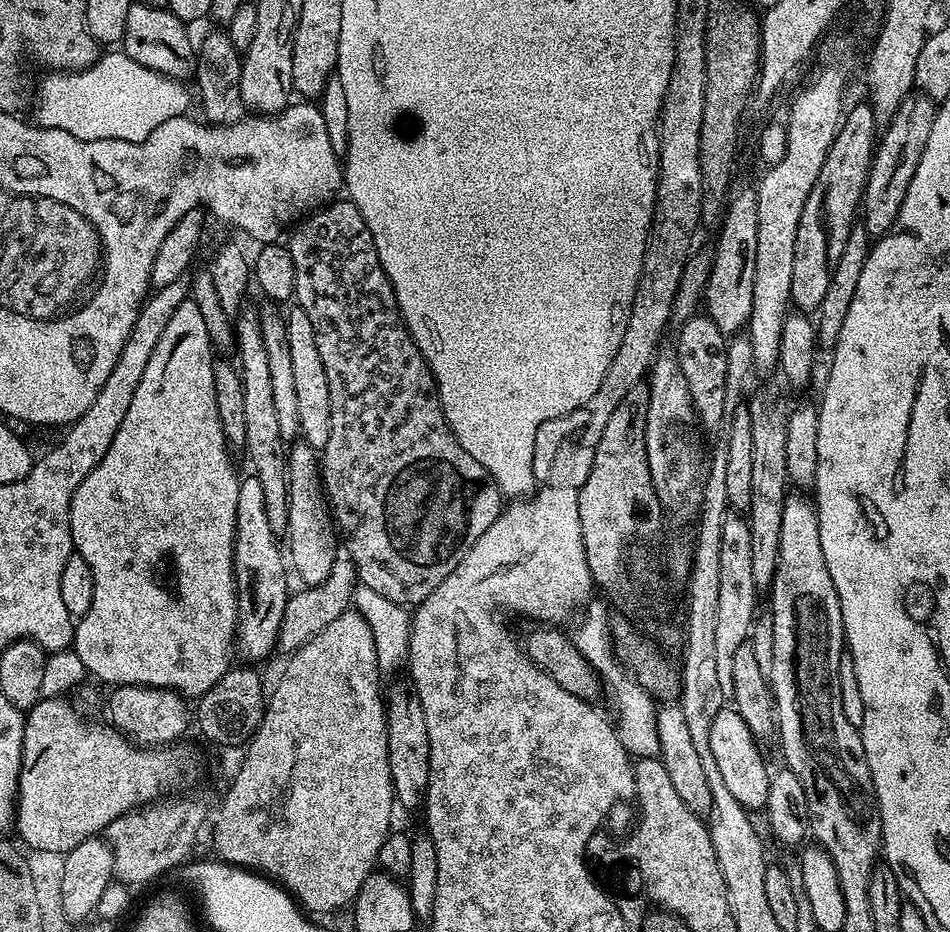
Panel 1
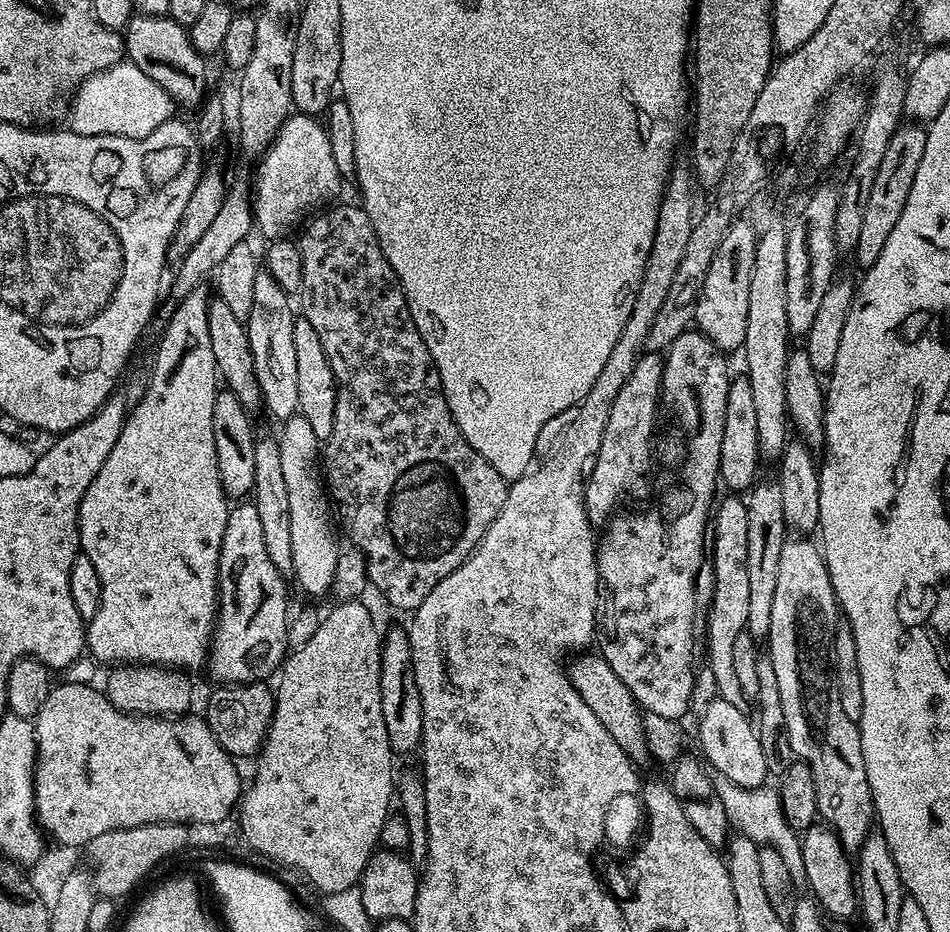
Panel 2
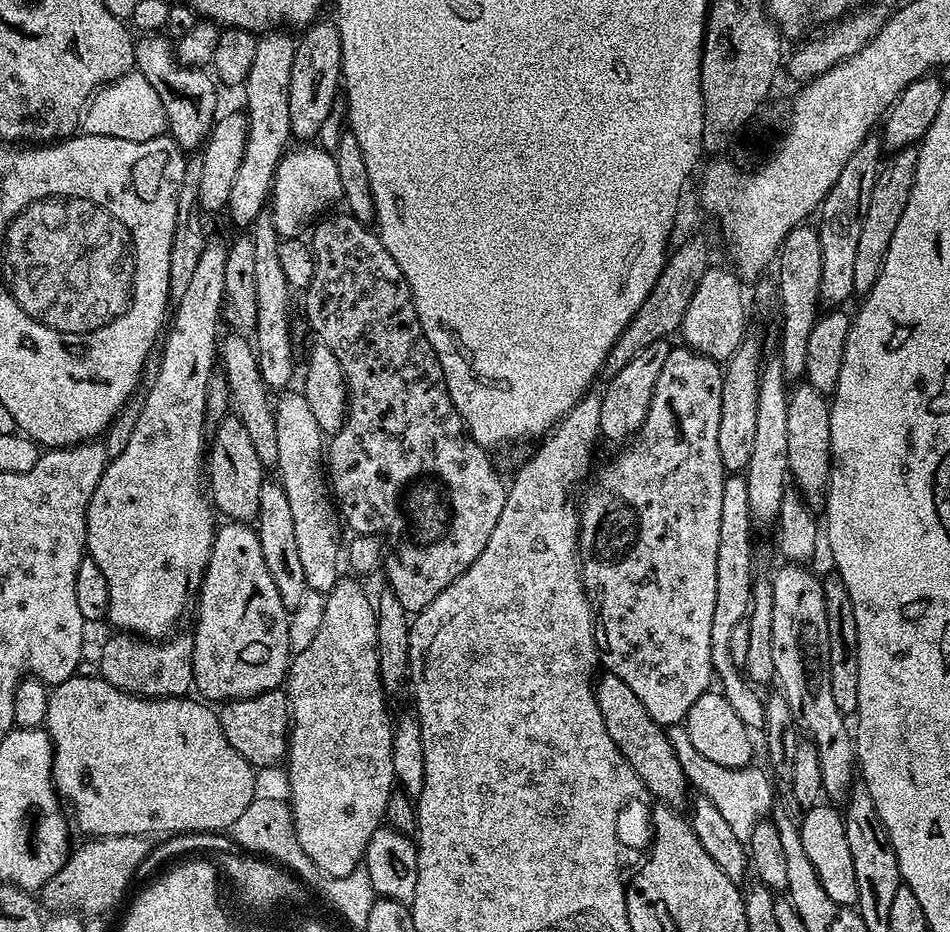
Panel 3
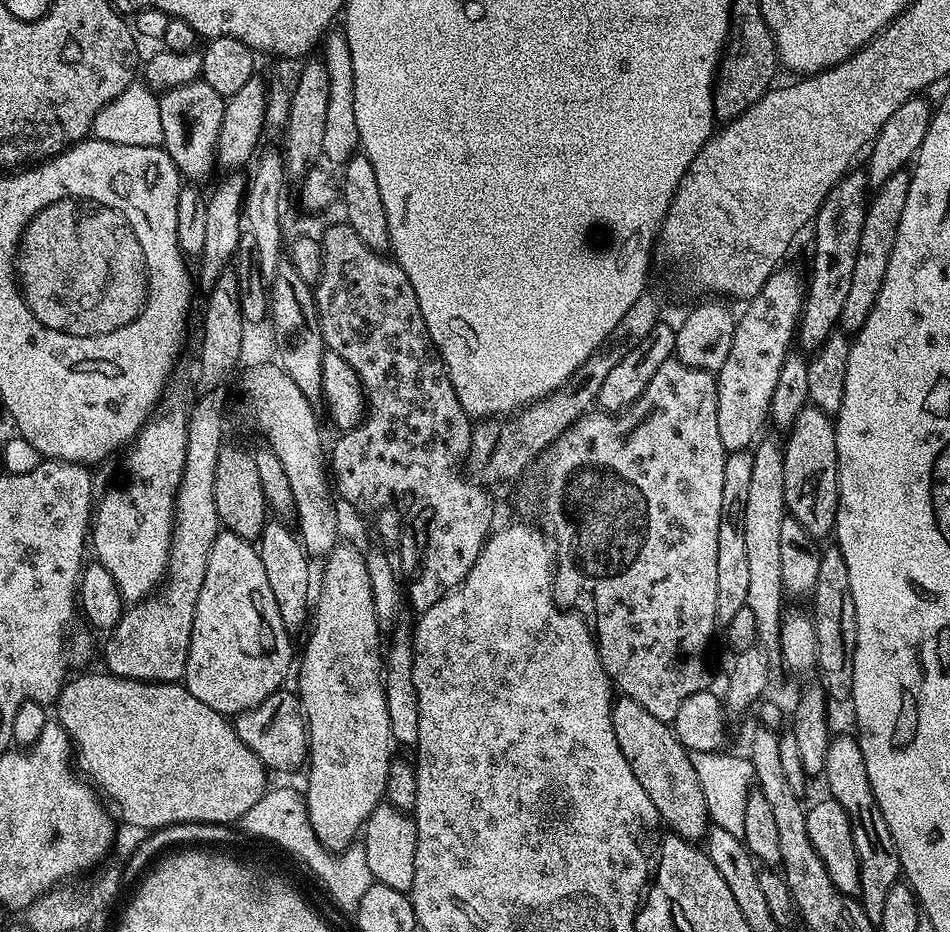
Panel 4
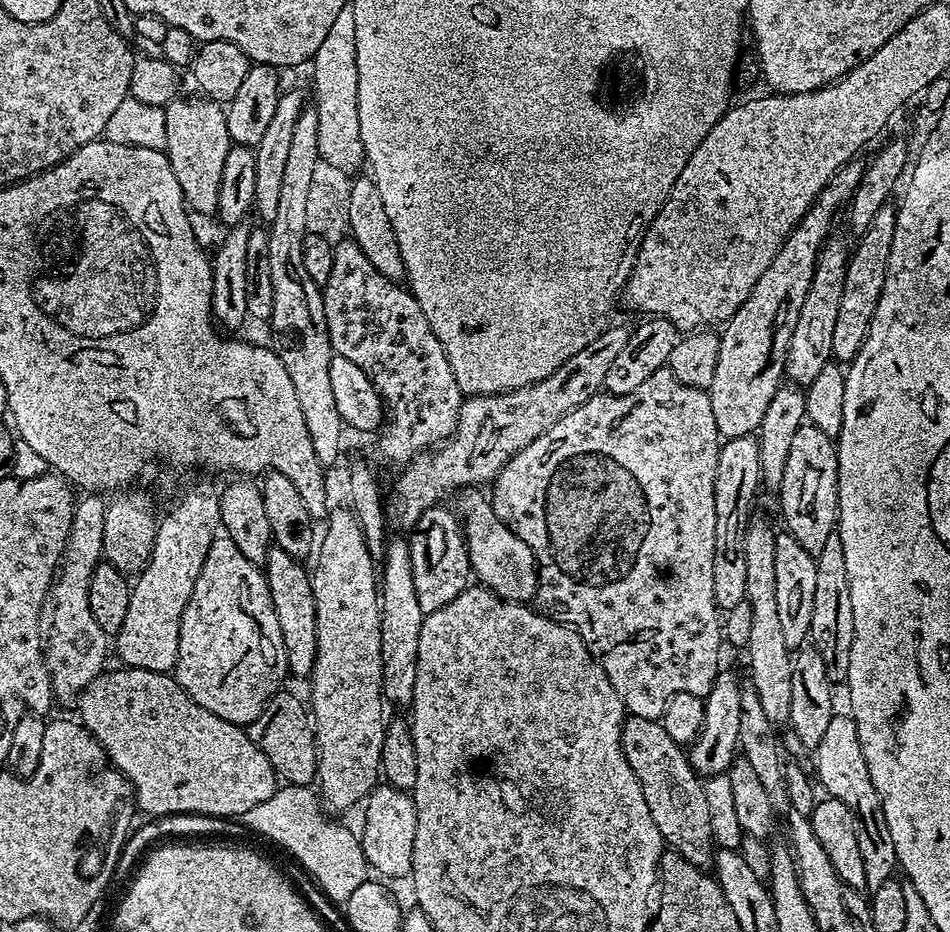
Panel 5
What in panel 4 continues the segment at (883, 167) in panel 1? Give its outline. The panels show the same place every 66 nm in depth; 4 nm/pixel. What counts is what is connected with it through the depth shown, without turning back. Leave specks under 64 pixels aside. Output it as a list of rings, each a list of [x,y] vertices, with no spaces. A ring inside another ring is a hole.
[[[904,170],[891,174],[880,188],[871,193],[866,210],[866,222],[862,222],[862,239],[858,242],[858,255],[854,261],[850,291],[840,315],[839,327],[845,333],[859,332],[870,310],[876,308],[878,290],[882,290],[882,278],[886,278],[886,266],[890,266],[894,238],[898,238],[898,222],[902,222],[902,210],[906,210],[906,194],[910,194],[910,175]]]

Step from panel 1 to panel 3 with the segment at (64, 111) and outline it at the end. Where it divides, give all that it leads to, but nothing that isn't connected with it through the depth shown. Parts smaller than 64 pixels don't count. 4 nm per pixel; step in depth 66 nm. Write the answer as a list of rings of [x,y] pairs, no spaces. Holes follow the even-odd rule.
[[[135,70],[127,72],[120,80],[104,85],[89,101],[82,120],[83,129],[93,136],[122,138],[130,142],[146,142],[165,131],[164,107],[162,98],[146,82],[142,73]]]

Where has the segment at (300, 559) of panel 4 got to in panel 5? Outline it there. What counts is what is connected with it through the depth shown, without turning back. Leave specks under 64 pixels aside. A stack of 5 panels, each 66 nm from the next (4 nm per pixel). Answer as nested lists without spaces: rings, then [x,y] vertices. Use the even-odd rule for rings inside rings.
[[[274,546],[264,560],[262,571],[268,580],[270,602],[274,602],[274,614],[278,618],[278,626],[282,629],[282,646],[286,650],[286,662],[289,673],[294,677],[311,677],[312,667],[316,661],[318,650],[318,618],[314,606],[314,590],[309,569],[303,568],[299,559],[291,557],[286,550]]]

